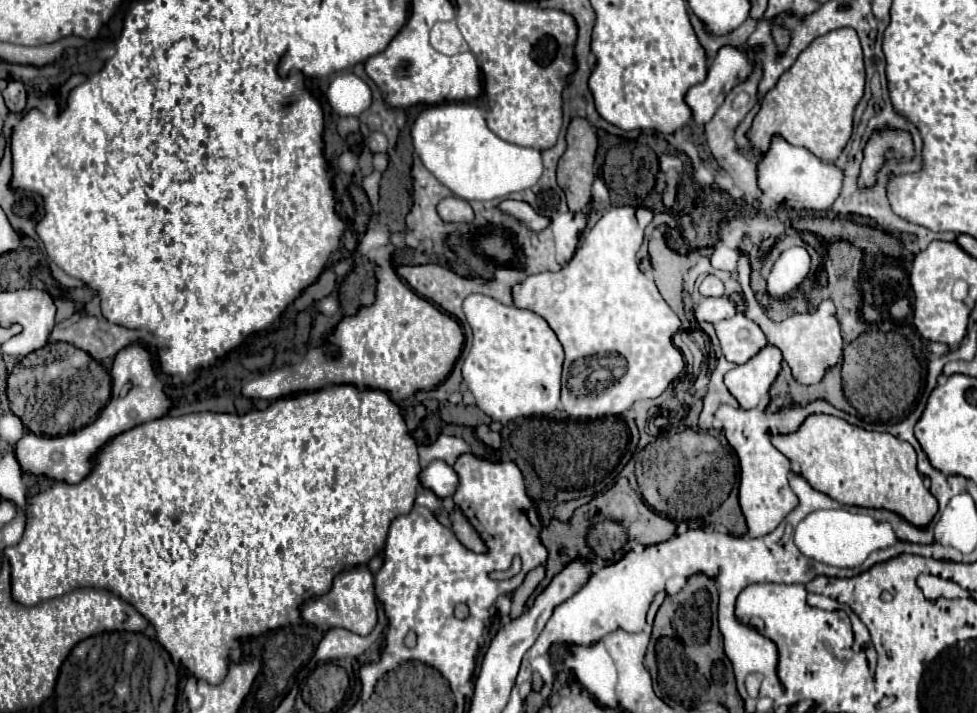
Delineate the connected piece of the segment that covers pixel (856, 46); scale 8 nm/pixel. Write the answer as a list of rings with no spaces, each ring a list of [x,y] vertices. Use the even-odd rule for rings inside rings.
[[[838,28],[816,38],[762,98],[762,106],[746,134],[756,162],[760,162],[776,134],[788,144],[816,154],[822,162],[834,162],[852,134],[852,112],[862,94],[864,62],[856,30]]]

